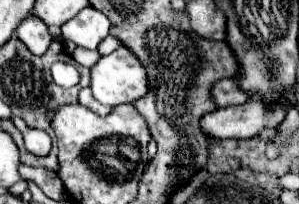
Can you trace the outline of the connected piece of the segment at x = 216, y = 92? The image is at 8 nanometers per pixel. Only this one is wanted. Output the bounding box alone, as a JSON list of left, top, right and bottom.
[212,79,248,107]

